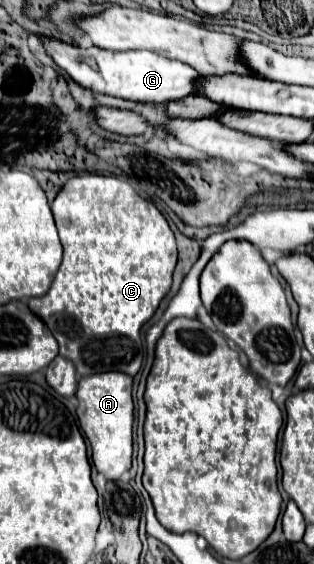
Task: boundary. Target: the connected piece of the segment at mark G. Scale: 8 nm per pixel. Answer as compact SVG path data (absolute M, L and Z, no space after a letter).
M35 33L35 37L41 41L45 53L81 87L101 93L101 95L111 95L111 97L121 97L127 101L149 101L149 103L165 103L165 101L175 101L187 95L195 95L195 83L199 81L199 73L175 59L167 59L149 51L107 51L99 47L75 47L69 45L57 37L47 37L41 33Z

